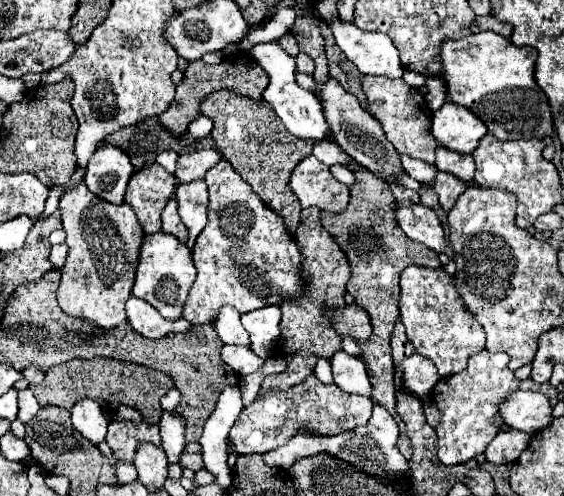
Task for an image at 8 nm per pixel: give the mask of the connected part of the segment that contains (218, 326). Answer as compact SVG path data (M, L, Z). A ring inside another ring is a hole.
M226 306L218 312L216 320L212 322L214 330L218 332L220 340L224 344L232 344L232 346L244 346L250 348L250 336L248 332L242 328L240 324L240 312L232 306Z

